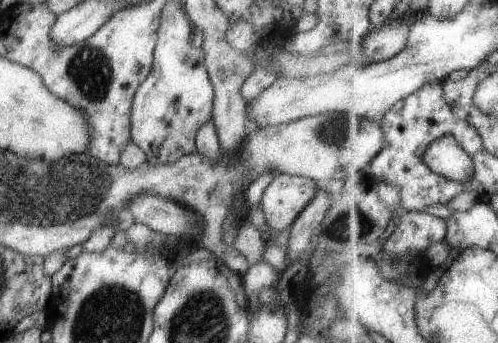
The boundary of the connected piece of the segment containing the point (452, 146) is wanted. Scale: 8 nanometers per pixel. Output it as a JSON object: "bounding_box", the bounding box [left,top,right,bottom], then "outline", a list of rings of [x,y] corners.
{"bounding_box":[425,134,476,181],"outline":[[[452,134],[432,142],[425,159],[432,170],[451,178],[471,181],[476,174],[474,154],[468,154]]]}

